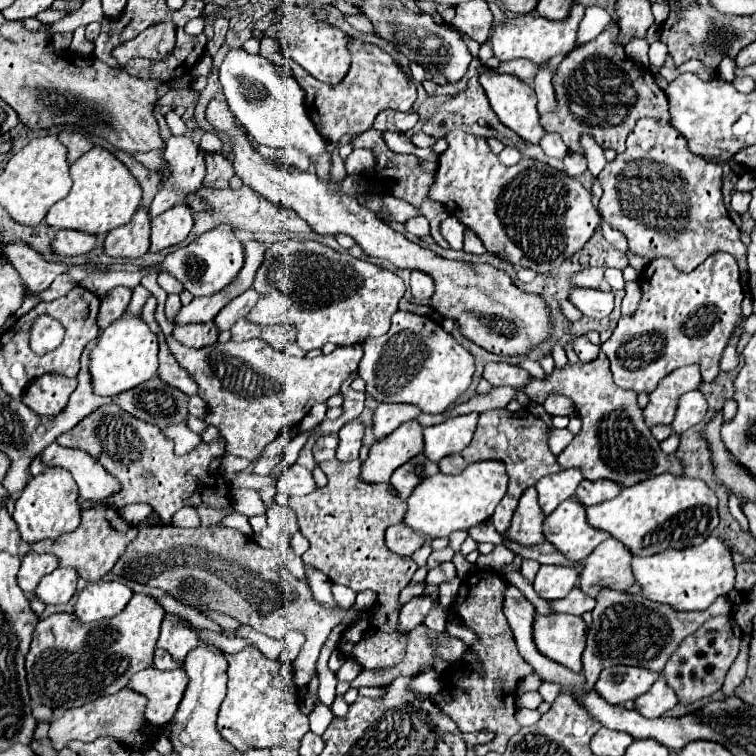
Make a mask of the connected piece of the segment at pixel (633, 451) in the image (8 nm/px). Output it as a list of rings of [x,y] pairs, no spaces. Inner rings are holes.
[[[602,350],[592,362],[576,362],[566,364],[564,368],[554,368],[554,372],[546,374],[544,380],[530,378],[524,394],[530,394],[530,400],[536,404],[542,404],[550,394],[562,394],[574,402],[574,408],[582,420],[582,430],[564,448],[558,462],[564,468],[580,468],[584,480],[612,480],[620,486],[634,486],[636,482],[664,472],[684,476],[684,462],[678,456],[664,454],[658,440],[644,424],[642,408],[636,400],[638,394],[616,386],[612,380],[610,362]]]

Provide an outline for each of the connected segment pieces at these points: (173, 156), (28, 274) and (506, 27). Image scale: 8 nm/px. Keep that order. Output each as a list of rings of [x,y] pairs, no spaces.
[[[170,136],[166,140],[164,156],[170,164],[172,174],[162,182],[162,190],[150,204],[150,218],[166,212],[176,202],[182,202],[186,194],[196,192],[202,186],[202,178],[206,172],[204,154],[188,136]]]
[[[24,244],[4,246],[2,254],[16,268],[16,272],[20,274],[20,278],[30,294],[44,292],[58,274],[68,270],[68,264],[44,262],[44,258],[36,250],[32,250],[30,246],[24,246]]]
[[[574,4],[572,14],[564,20],[564,22],[554,22],[542,16],[534,16],[534,14],[524,14],[524,16],[516,16],[516,18],[508,18],[504,24],[496,24],[492,28],[490,34],[490,44],[492,44],[492,52],[500,62],[508,62],[508,60],[516,60],[516,58],[526,58],[534,64],[546,62],[552,56],[558,54],[566,54],[574,48],[574,40],[576,40],[576,30],[578,24],[584,16],[584,6],[582,4]]]

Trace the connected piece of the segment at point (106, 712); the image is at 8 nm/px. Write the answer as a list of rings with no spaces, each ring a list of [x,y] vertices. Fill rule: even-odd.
[[[120,690],[112,696],[102,696],[90,704],[84,704],[80,708],[72,708],[72,710],[66,710],[58,720],[52,722],[50,726],[50,732],[48,732],[48,738],[52,742],[52,748],[56,752],[60,752],[62,748],[68,746],[70,740],[82,740],[82,742],[94,742],[98,736],[102,734],[108,734],[112,736],[116,742],[120,744],[126,744],[126,746],[142,746],[146,740],[150,740],[148,734],[142,732],[144,728],[144,704],[146,700],[132,692],[132,690]]]

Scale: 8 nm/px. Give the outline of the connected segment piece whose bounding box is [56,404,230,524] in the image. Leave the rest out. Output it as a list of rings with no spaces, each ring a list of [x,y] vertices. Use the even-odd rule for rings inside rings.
[[[110,404],[92,412],[88,418],[78,422],[70,432],[56,438],[60,446],[80,448],[90,456],[96,456],[108,474],[116,476],[120,490],[116,496],[110,496],[102,502],[108,508],[122,508],[134,502],[146,502],[160,514],[162,524],[172,524],[172,514],[184,506],[208,506],[208,508],[226,508],[230,506],[230,488],[218,472],[210,472],[214,458],[224,456],[224,442],[200,442],[192,452],[184,456],[174,454],[174,444],[166,440],[160,430],[144,420],[134,418],[132,414],[120,410],[120,406]],[[146,472],[152,472],[150,478],[144,478]]]

